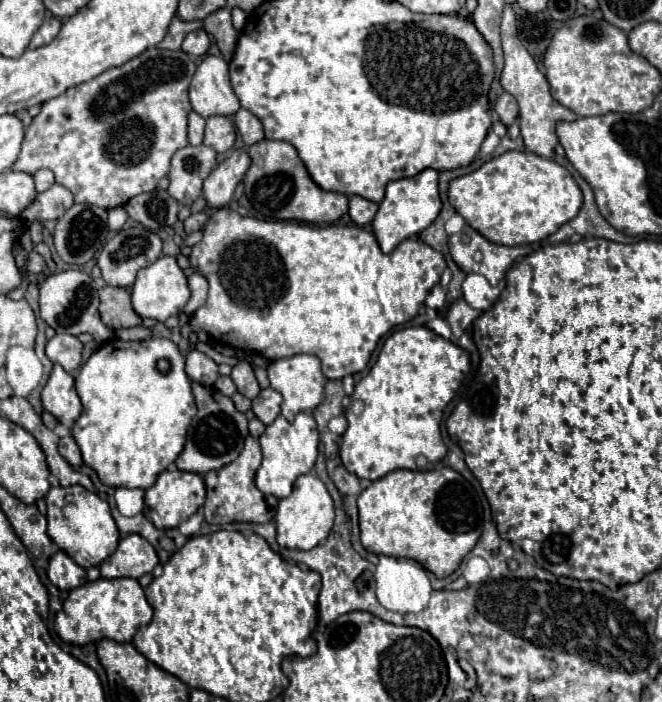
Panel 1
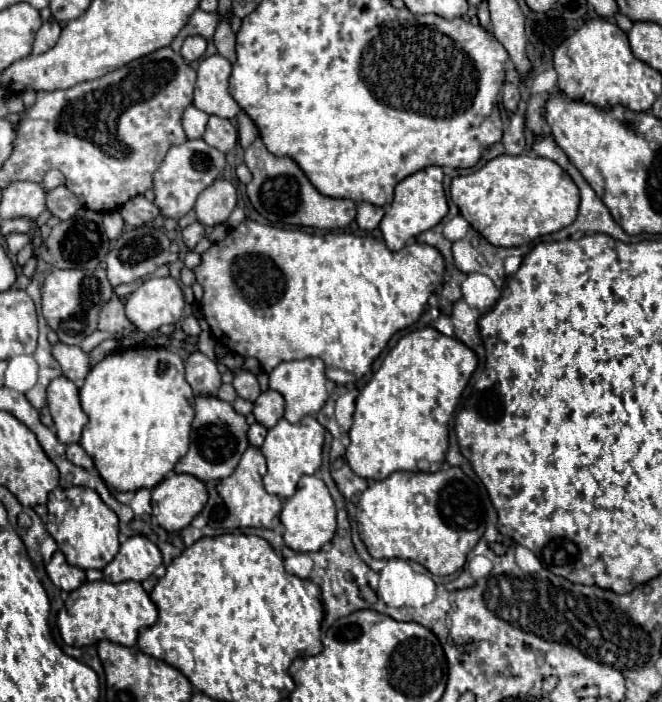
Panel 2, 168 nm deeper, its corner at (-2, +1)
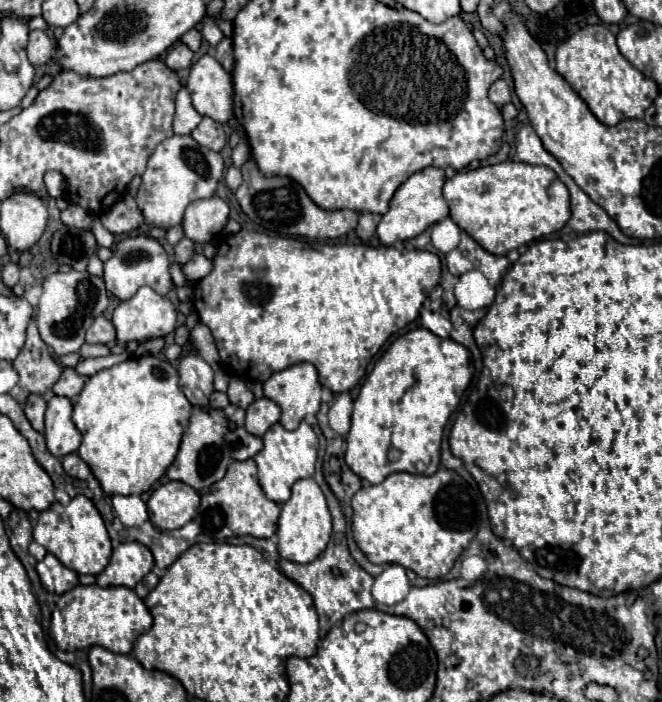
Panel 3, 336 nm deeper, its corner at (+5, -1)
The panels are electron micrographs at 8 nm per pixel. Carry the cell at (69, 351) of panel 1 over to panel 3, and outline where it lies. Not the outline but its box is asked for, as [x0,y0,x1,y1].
[52,367,84,399]

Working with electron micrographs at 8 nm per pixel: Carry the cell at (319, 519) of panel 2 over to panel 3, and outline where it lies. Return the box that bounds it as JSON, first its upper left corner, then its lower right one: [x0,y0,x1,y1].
[278,479,332,563]

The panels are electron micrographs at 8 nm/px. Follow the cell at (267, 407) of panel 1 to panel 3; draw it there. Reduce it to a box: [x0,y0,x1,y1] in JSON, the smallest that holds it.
[244,397,280,437]

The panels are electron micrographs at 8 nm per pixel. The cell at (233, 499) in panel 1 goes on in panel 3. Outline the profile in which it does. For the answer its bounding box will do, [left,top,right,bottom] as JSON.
[198,459,280,541]

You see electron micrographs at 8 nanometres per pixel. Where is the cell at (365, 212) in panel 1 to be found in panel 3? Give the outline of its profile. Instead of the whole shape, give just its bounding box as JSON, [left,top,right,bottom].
[356,213,380,241]

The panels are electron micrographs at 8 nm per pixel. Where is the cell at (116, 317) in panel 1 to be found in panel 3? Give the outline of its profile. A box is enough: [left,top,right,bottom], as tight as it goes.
[86,315,116,343]

